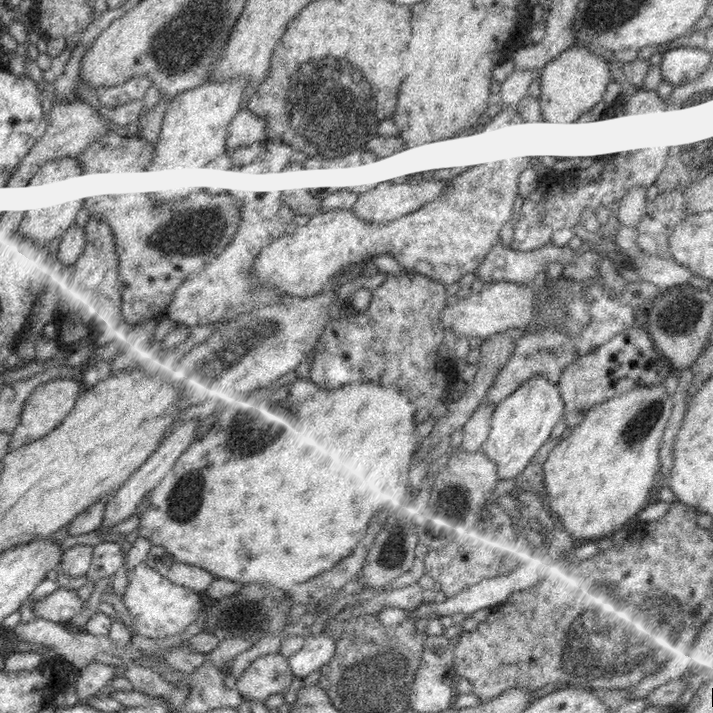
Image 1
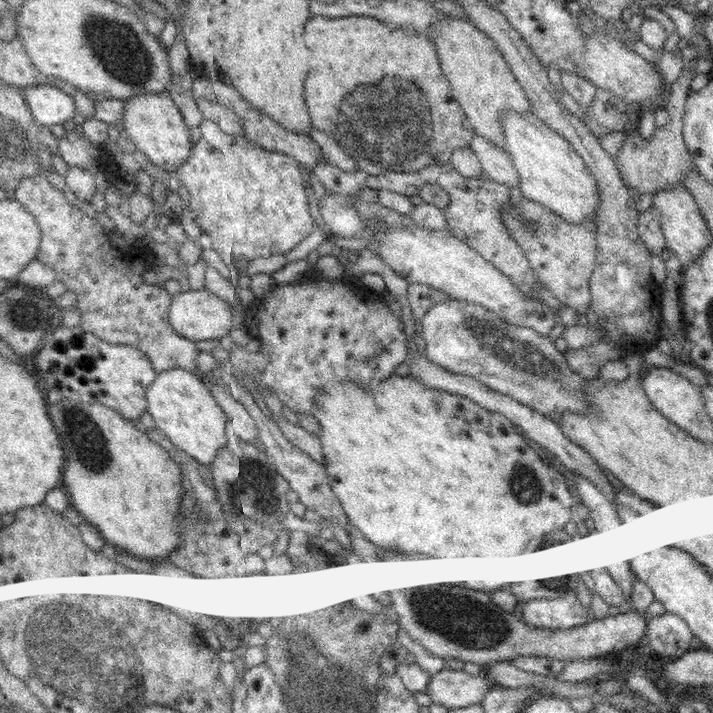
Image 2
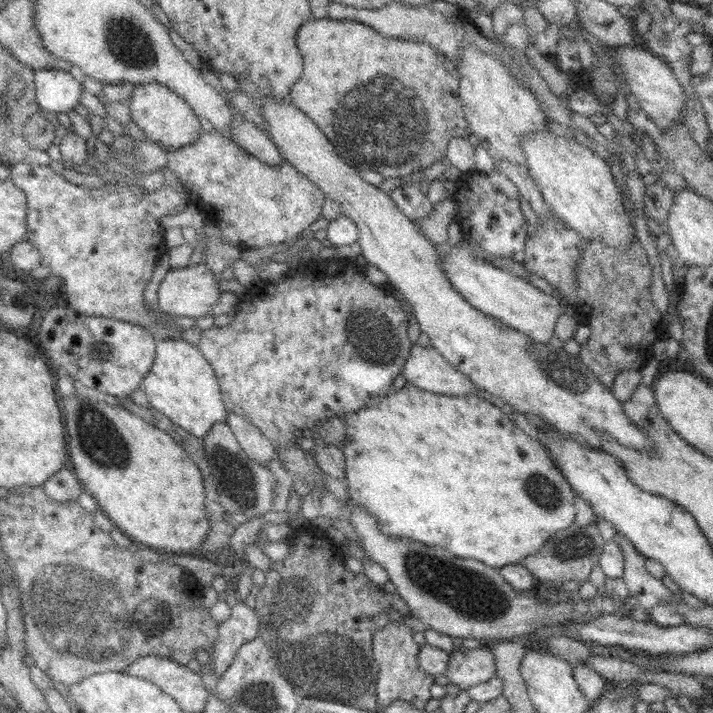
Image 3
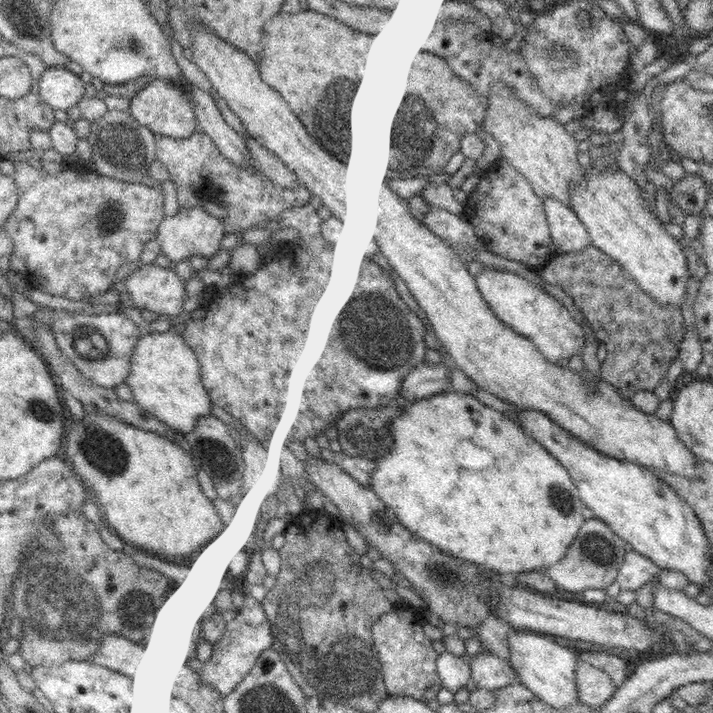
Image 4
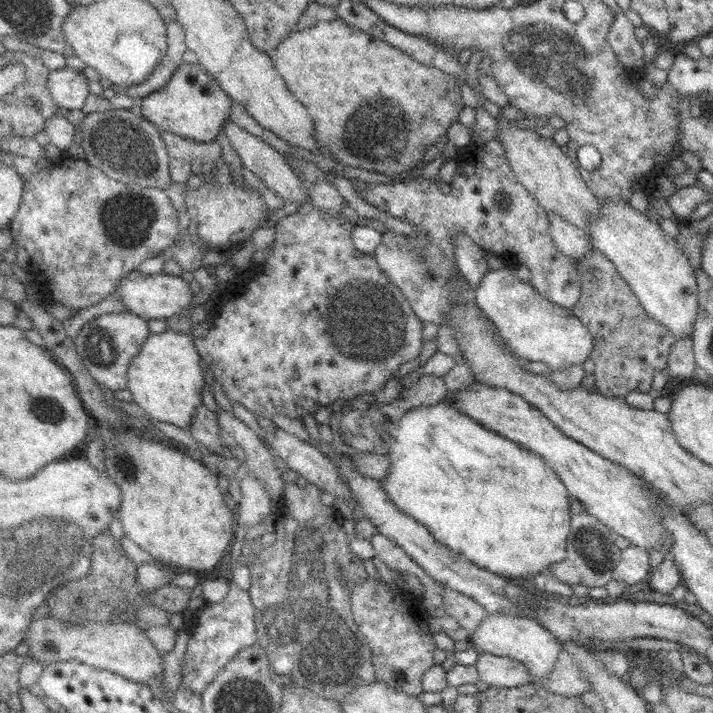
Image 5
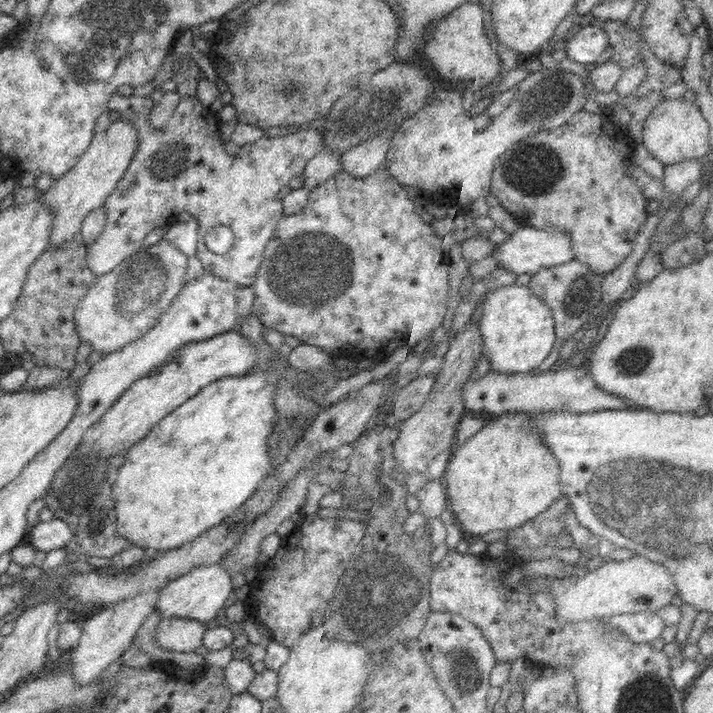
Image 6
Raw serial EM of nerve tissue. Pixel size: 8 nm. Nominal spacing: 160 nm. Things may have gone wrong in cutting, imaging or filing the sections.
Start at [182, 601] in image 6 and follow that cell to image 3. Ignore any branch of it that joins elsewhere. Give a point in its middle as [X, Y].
[550, 681]

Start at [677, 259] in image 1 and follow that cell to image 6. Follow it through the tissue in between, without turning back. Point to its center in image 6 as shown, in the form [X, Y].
[672, 131]

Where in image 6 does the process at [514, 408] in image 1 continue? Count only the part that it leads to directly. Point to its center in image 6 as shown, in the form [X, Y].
[516, 336]

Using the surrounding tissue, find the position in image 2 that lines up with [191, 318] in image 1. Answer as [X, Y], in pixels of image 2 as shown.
[526, 306]

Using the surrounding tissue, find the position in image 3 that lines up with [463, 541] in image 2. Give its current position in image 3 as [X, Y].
[468, 538]

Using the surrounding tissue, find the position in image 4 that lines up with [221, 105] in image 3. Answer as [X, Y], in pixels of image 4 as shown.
[206, 99]

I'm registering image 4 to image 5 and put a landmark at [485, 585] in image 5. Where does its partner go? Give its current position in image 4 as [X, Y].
[493, 588]

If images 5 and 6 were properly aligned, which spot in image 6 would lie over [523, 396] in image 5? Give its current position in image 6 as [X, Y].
[158, 361]

